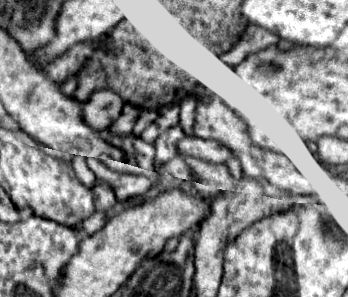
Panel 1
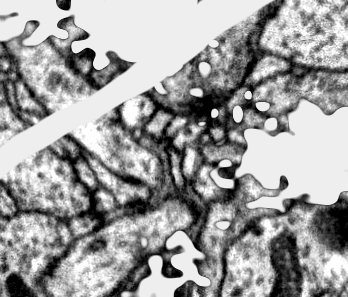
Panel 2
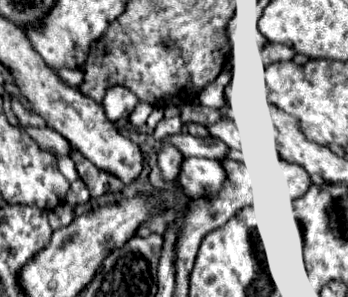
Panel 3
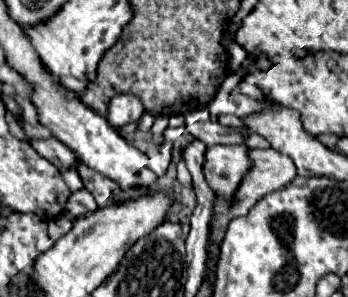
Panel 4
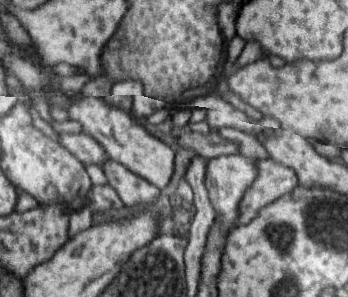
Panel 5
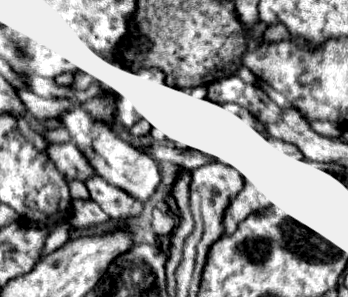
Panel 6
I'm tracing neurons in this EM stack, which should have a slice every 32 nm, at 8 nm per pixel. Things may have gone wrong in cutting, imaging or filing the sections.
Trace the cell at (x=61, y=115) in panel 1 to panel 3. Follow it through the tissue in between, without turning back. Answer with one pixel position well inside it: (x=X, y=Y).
(x=84, y=123)

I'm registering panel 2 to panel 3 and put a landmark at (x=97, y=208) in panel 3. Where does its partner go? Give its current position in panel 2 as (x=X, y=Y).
(x=125, y=220)

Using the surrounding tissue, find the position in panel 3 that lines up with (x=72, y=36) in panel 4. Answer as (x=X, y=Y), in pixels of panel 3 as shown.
(x=62, y=29)

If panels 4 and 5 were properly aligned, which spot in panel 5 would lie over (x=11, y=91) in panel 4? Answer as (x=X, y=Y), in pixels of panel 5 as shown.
(x=11, y=79)

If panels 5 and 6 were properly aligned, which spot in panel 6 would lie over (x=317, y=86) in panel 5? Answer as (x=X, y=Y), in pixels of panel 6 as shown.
(x=339, y=69)

